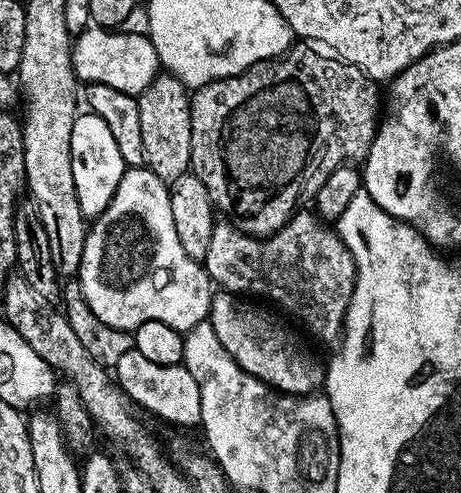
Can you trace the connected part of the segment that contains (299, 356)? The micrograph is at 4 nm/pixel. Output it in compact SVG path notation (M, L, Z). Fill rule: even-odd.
M213 293L210 321L218 340L222 340L222 348L232 354L232 359L247 374L284 394L310 394L319 391L324 384L325 363L320 363L296 339L295 332L271 314L271 309L268 311L263 308L268 309L234 294Z

